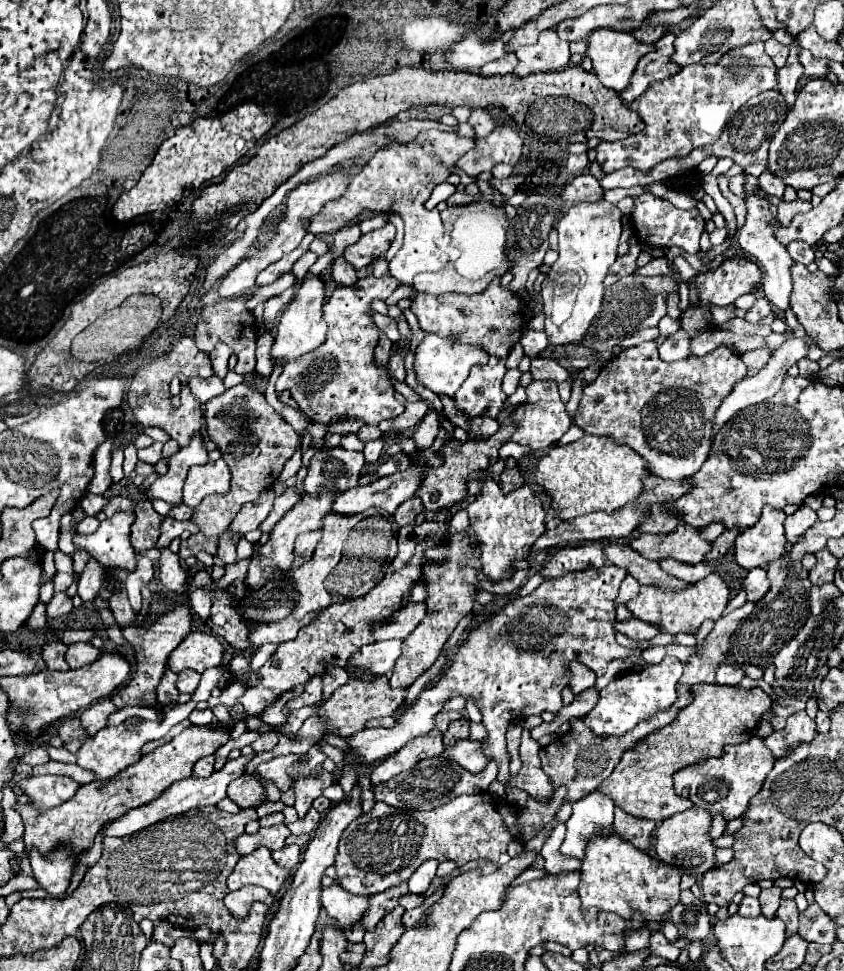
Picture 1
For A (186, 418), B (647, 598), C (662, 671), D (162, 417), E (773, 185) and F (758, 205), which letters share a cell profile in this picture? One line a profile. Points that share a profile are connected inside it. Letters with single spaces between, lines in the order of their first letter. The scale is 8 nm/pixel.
A D
B
C
E
F

